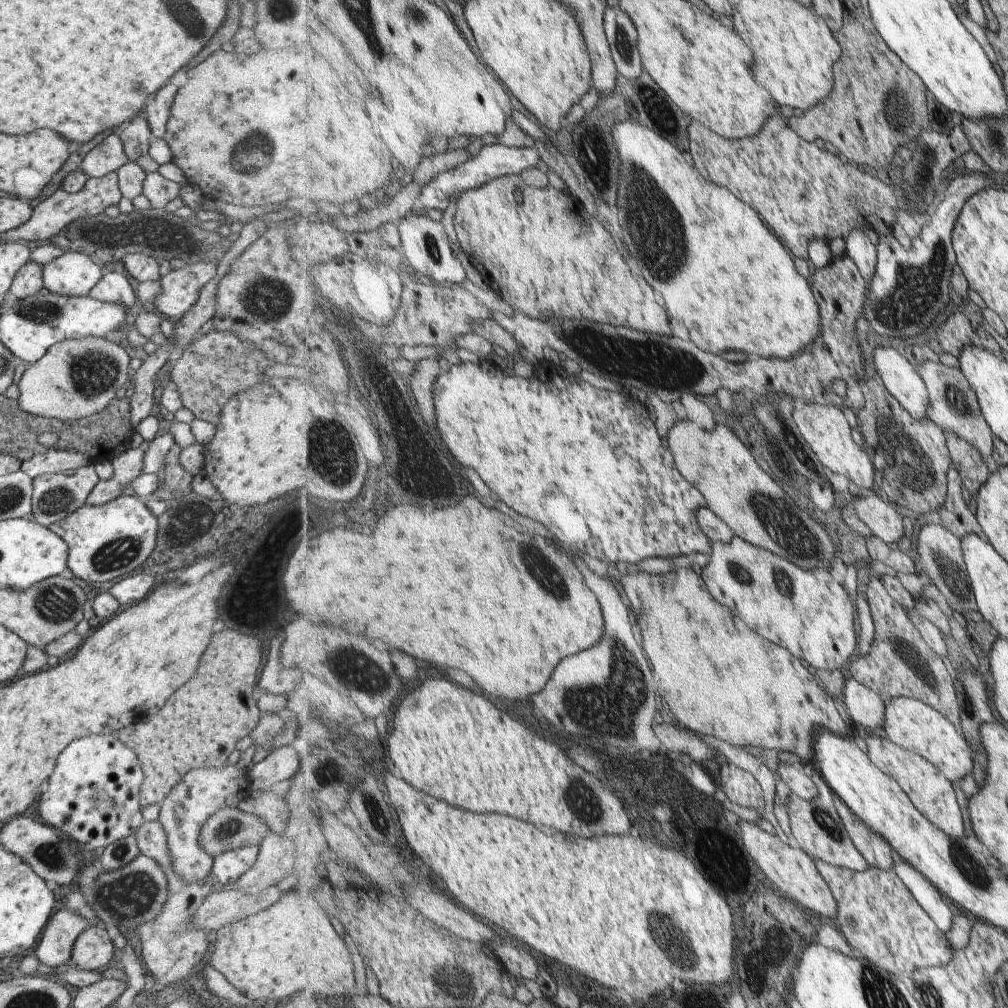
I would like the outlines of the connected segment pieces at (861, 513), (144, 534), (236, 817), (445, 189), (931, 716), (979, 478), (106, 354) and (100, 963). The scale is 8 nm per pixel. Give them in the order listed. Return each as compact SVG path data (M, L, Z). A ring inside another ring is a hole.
M865 494L859 496L853 506L857 516L868 526L872 535L887 544L895 544L907 534L903 526L903 516L897 514L892 502L887 503L879 496Z
M121 494L101 506L84 504L49 526L68 546L66 567L75 577L101 584L120 579L142 565L153 550L157 528L156 517L143 503L143 499L135 495Z
M238 807L220 808L203 821L198 845L210 857L215 857L231 849L258 846L265 829L267 824L261 817L247 814Z
M501 143L485 145L479 154L471 156L465 164L459 165L454 171L436 174L437 176L422 188L421 195L414 206L444 211L449 206L449 202L463 191L486 185L499 177L521 174L527 168L538 168L541 172L546 172L548 168L533 145L527 144L523 148L508 147Z
M897 697L886 703L886 715L881 731L887 738L907 750L928 759L949 779L952 783L960 781L971 772L971 752L965 744L963 734L949 722L949 718L943 715L929 703L911 698Z
M944 431L949 450L952 454L953 468L962 476L969 495L975 496L978 488L987 480L993 465L988 465L978 450L964 438L951 431Z
M95 337L65 339L25 367L17 384L21 410L33 416L55 418L70 427L103 410L115 392L130 384L129 350L117 341Z
M101 925L81 931L73 941L70 952L72 966L90 971L101 971L114 956L115 950Z

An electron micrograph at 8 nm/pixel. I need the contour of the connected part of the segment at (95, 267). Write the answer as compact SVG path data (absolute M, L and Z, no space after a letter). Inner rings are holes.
M65 252L42 268L42 286L49 293L85 297L101 278L101 265L79 252Z

